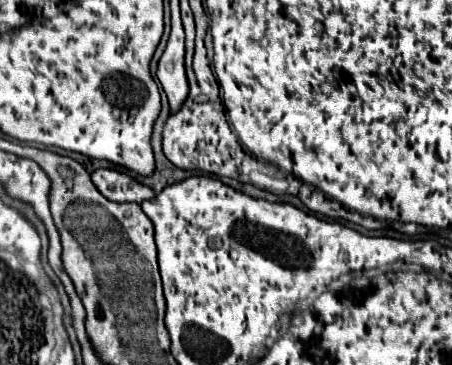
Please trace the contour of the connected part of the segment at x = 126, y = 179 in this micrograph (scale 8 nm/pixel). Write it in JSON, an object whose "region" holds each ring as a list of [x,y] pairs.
{"region":[[[97,168],[91,174],[91,180],[97,186],[97,190],[113,202],[141,204],[143,200],[149,200],[155,196],[155,192],[149,186],[137,182],[127,172],[119,172],[119,170],[111,170],[111,168]]]}

